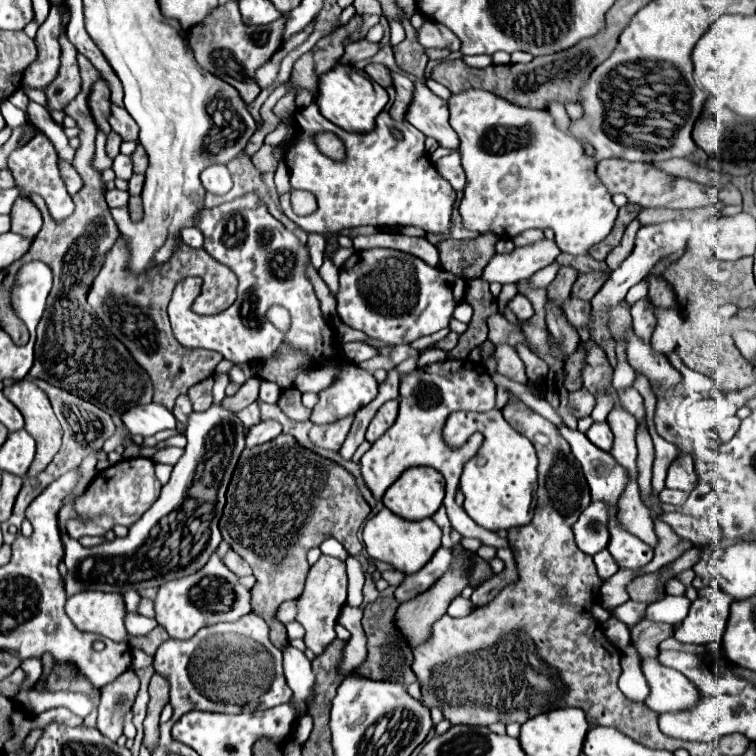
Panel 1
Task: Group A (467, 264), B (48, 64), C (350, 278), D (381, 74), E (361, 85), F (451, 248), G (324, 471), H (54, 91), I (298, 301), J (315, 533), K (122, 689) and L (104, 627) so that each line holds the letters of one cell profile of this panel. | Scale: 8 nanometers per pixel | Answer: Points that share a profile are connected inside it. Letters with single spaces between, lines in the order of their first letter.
A F
B
C
D
E
G J
H
I
K
L

